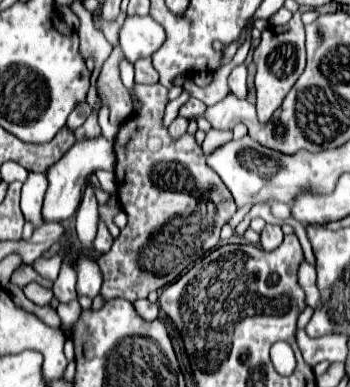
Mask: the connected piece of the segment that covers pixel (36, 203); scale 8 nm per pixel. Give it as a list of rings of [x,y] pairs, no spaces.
[[[34,172],[28,174],[28,180],[24,182],[24,188],[22,188],[20,208],[26,222],[30,222],[34,228],[44,224],[44,218],[42,218],[44,188],[48,188],[48,184],[44,184],[44,174],[34,174]]]

